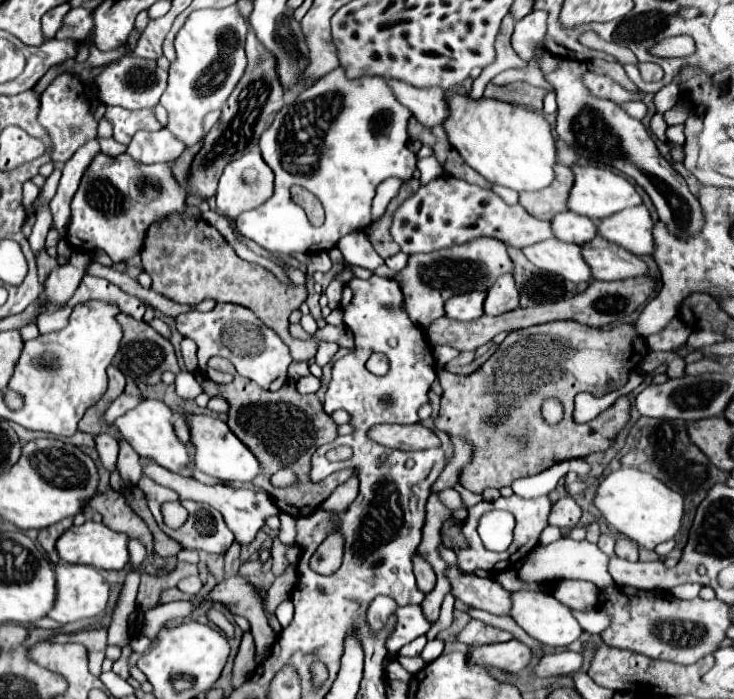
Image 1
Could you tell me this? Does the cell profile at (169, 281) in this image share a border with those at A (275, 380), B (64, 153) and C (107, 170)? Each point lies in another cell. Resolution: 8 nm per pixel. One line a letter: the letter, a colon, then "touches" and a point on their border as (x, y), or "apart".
A: touches (263, 323)
B: apart
C: touches (157, 221)

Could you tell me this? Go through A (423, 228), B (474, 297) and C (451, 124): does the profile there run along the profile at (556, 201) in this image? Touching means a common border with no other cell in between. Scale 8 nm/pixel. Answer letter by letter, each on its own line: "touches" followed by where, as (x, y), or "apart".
A: touches (531, 214)
B: apart
C: touches (545, 186)

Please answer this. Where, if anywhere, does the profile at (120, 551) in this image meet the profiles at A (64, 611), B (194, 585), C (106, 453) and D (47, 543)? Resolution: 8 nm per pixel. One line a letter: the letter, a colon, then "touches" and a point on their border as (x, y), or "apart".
A: touches (81, 563)
B: apart
C: apart
D: touches (60, 536)

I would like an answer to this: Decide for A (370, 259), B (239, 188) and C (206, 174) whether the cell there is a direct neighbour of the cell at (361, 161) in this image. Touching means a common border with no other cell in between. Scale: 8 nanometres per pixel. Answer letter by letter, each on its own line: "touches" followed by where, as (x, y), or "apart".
A: touches (348, 233)
B: touches (254, 208)
C: touches (268, 124)

